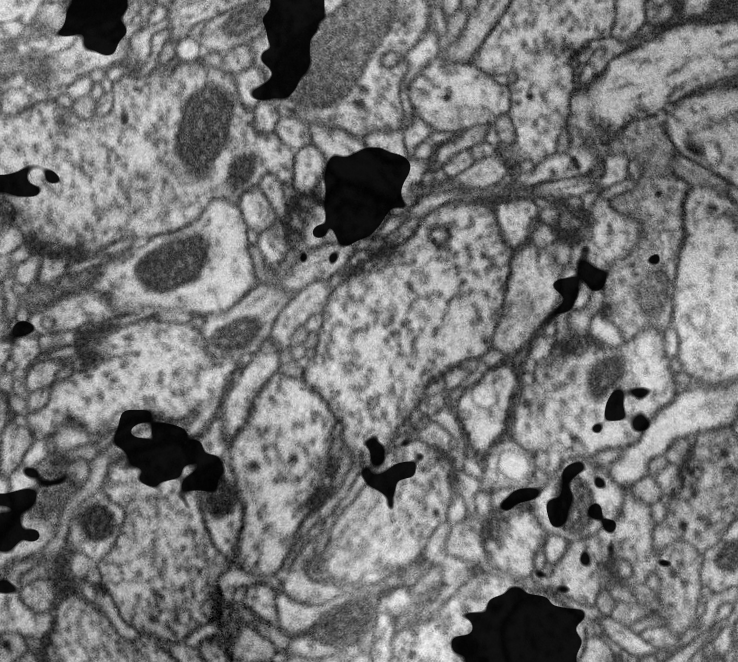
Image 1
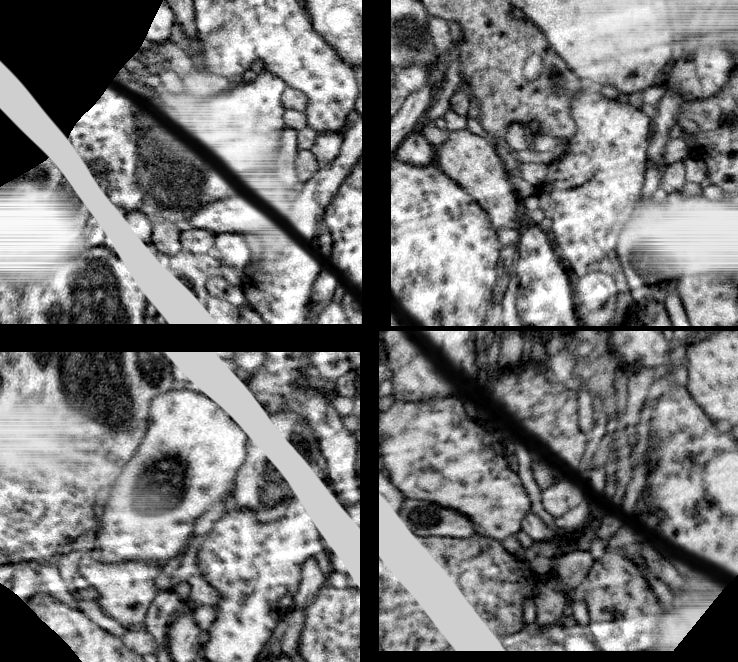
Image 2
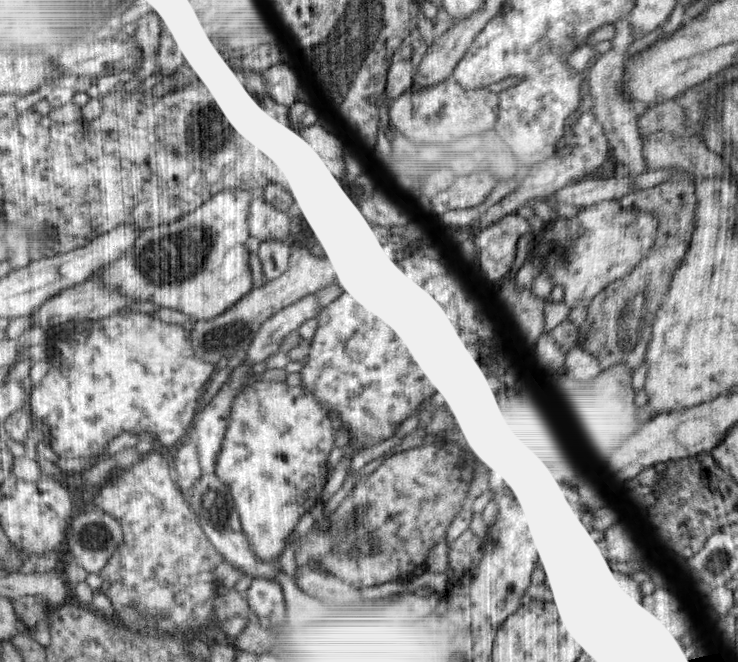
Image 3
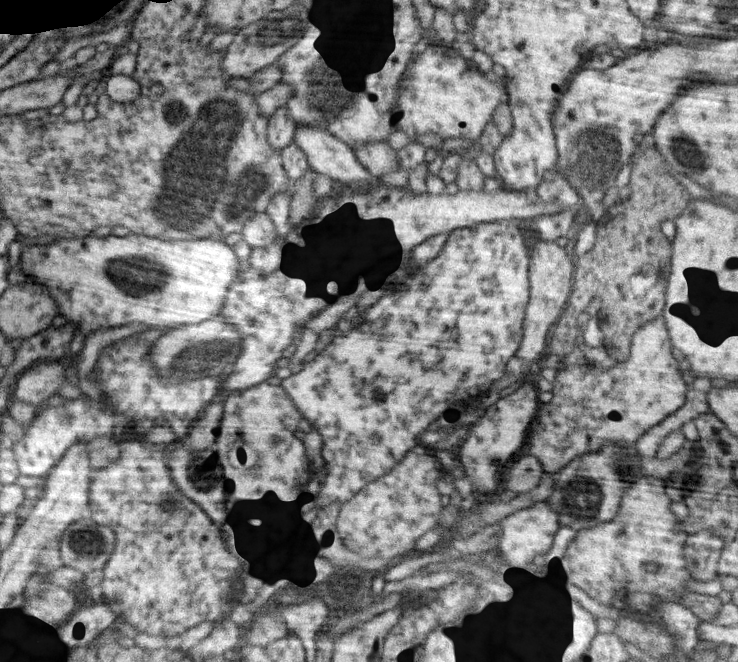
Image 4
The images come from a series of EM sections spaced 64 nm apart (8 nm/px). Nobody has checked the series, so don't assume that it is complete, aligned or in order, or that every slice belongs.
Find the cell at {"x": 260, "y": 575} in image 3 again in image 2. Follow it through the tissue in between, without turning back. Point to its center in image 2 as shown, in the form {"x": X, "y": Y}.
{"x": 420, "y": 518}

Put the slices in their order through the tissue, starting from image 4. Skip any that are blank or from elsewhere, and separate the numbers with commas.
4, 2, 1, 3

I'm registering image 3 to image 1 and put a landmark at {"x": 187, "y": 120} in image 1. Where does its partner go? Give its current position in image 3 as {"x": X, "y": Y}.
{"x": 191, "y": 126}

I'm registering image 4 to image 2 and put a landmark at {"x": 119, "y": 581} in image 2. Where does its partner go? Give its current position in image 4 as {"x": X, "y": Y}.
{"x": 35, "y": 292}

